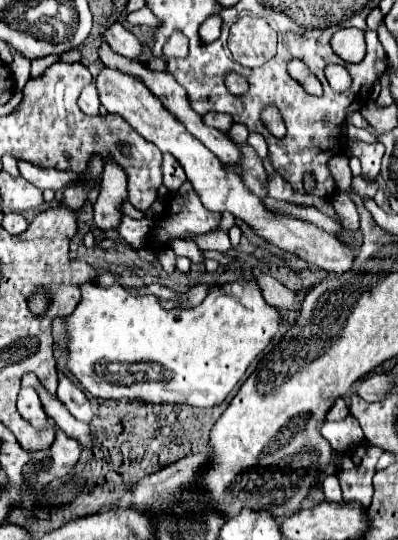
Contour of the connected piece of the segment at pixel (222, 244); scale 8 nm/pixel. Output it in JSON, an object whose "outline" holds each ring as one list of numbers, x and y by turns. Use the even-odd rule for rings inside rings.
{"outline":[[222,213,220,223,216,229,202,233,202,235,194,235,194,233,186,233,184,239,186,241,194,241,200,249,212,249,212,251,228,251,232,245,228,241,228,229,236,223,234,215,230,213]]}

